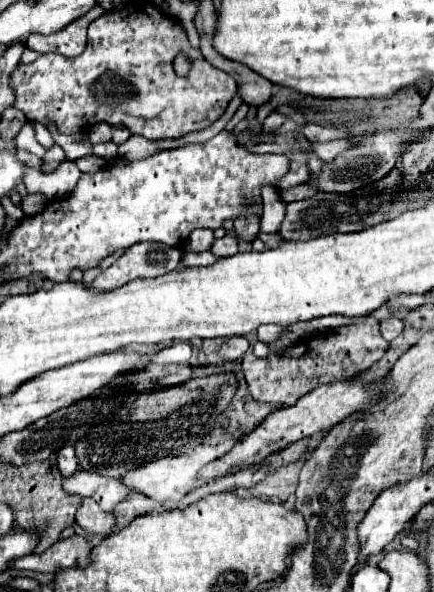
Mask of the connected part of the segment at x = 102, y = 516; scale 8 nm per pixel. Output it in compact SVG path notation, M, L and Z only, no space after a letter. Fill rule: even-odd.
M82 498L80 516L76 516L76 524L80 524L86 532L100 536L108 536L112 528L116 528L114 516L110 512L104 512L96 504L96 500L88 500L88 498Z

